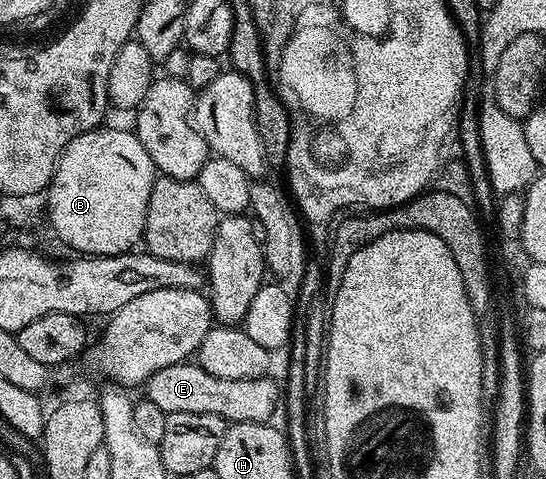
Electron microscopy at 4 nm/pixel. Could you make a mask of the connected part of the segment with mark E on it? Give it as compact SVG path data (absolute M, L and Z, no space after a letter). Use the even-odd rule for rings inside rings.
M188 361L159 369L145 384L146 398L168 415L173 413L213 413L233 423L265 423L272 417L275 406L281 403L281 387L271 380L238 379L229 381L225 377L213 377L205 373L198 362Z

